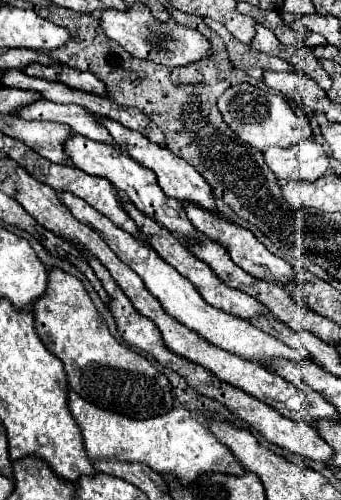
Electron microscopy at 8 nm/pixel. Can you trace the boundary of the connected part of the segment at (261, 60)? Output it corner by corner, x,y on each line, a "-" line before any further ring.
205,18
205,24
223,38
233,66
245,70
249,76
253,76
257,80
263,80
263,72
267,72
267,70
273,70
273,72
289,72
289,70
293,70
293,66
289,62
285,62
281,58
275,58
275,56
269,56
269,54
263,54
263,52
253,50
251,46
239,42
219,22
215,22
211,18

